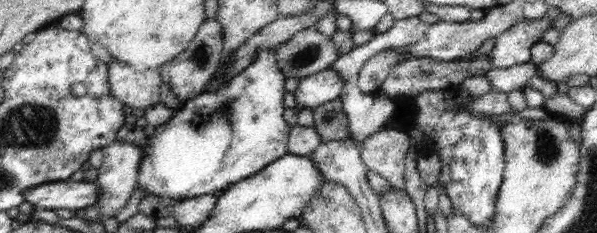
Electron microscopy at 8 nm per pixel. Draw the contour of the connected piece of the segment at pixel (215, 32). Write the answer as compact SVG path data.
M216 17L209 18L201 24L201 27L195 33L195 37L191 39L189 47L182 51L181 55L177 55L175 59L171 59L171 61L158 68L162 75L162 80L173 88L181 103L205 91L211 76L217 73L221 59L223 59L223 54L221 54L221 51L223 51L223 39L221 24L217 22Z

